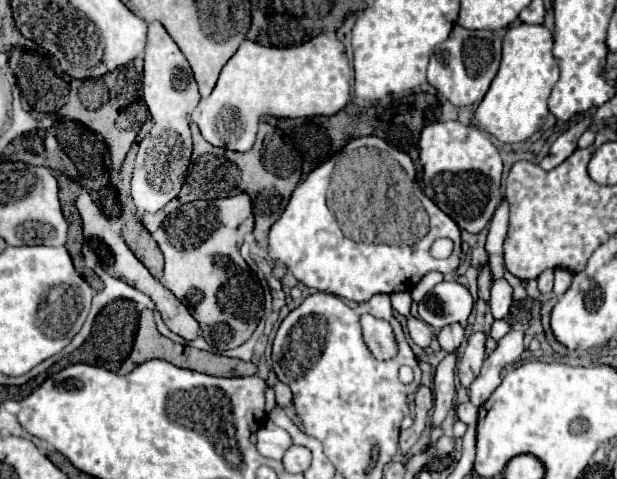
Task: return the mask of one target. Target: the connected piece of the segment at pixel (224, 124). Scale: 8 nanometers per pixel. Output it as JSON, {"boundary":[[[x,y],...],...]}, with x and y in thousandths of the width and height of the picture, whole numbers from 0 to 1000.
{"boundary":[[[520,69],[491,94],[455,102],[426,98],[413,86],[394,86],[381,115],[361,140],[345,194],[316,223],[313,253],[319,257],[332,294],[339,294],[342,303],[394,319],[404,315],[413,299],[420,244],[436,240],[455,248],[481,248],[511,240],[543,240],[562,219],[566,194],[569,194],[569,140],[559,119],[559,94],[543,77]]]}

